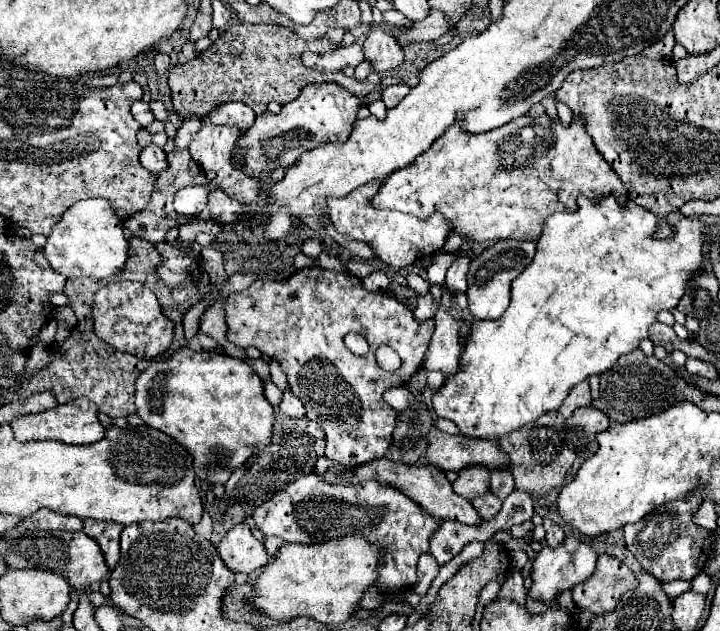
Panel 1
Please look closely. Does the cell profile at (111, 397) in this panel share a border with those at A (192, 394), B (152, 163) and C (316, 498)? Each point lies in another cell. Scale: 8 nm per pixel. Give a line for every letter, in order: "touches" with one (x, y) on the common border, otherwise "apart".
A: touches (135, 387)
B: apart
C: apart

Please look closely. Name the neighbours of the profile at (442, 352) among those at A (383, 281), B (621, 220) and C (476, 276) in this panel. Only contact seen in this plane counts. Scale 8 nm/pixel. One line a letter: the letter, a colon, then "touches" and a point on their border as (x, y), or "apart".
A: apart
B: touches (459, 365)
C: apart

